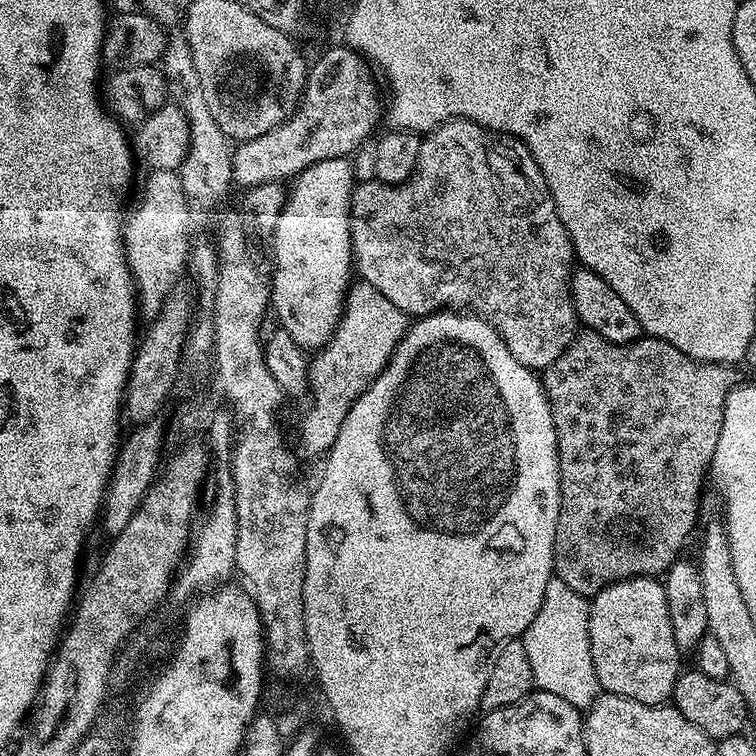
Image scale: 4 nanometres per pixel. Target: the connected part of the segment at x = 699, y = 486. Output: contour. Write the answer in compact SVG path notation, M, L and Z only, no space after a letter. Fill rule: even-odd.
M587 330L577 331L576 337L542 370L544 394L548 399L550 414L554 418L554 430L558 442L558 466L560 467L560 513L554 538L554 574L570 590L589 598L597 596L606 586L617 584L620 580L629 580L635 576L659 577L668 571L673 562L681 557L684 543L696 524L696 514L700 510L700 491L704 488L704 478L709 475L714 458L718 436L722 431L723 411L726 398L738 385L736 372L731 363L711 364L705 360L695 360L693 356L682 354L678 346L660 340L656 336L641 335L639 340L629 344L615 344L602 334Z

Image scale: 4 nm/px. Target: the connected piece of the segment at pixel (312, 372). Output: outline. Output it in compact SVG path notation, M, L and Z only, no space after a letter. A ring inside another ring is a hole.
M357 279L348 289L348 295L344 297L344 309L340 315L340 321L336 323L334 334L326 341L323 348L319 349L311 357L308 365L308 390L307 395L312 396L308 409L300 416L300 444L308 456L323 457L334 446L334 438L338 438L338 430L354 402L364 391L382 374L388 360L399 346L400 339L408 332L410 318L386 294L374 290L370 282Z

